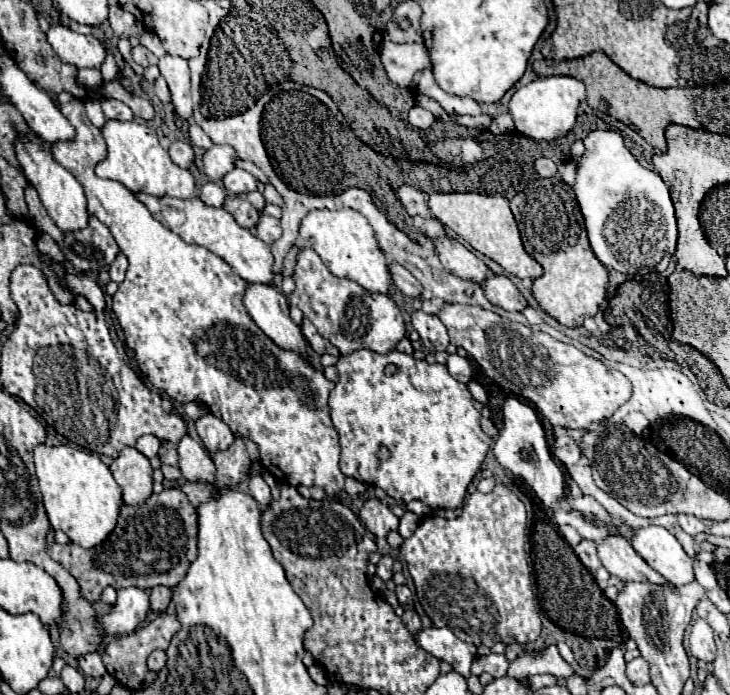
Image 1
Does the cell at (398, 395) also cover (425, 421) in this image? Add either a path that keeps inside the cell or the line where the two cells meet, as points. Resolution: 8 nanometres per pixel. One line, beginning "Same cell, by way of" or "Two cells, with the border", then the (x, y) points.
Same cell, by way of (406, 413)

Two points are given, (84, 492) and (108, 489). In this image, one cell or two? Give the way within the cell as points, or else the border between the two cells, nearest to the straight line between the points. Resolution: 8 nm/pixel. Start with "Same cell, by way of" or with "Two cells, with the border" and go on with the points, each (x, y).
Same cell, by way of (96, 492)

